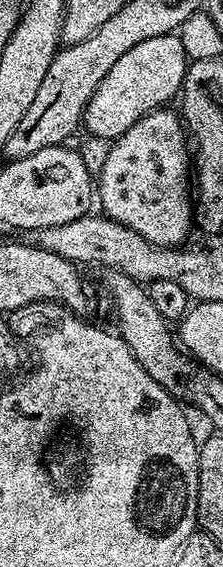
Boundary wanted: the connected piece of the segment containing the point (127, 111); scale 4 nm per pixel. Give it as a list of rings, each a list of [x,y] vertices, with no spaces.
[[[179,34],[159,35],[146,41],[138,41],[129,51],[122,53],[114,61],[114,69],[102,77],[94,97],[84,110],[83,130],[94,138],[114,141],[124,135],[130,125],[134,125],[151,111],[159,111],[181,94],[184,74],[188,72],[190,60],[184,51]]]

